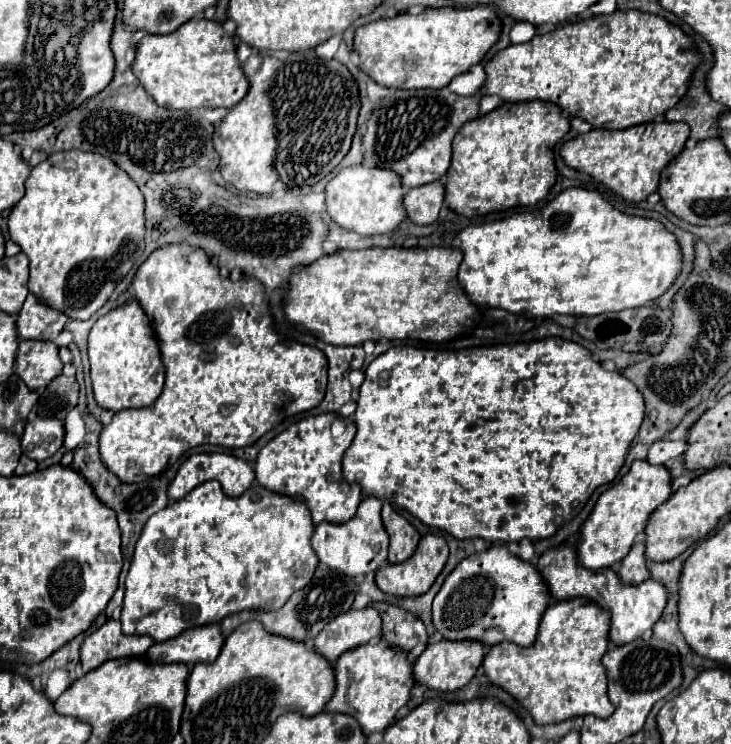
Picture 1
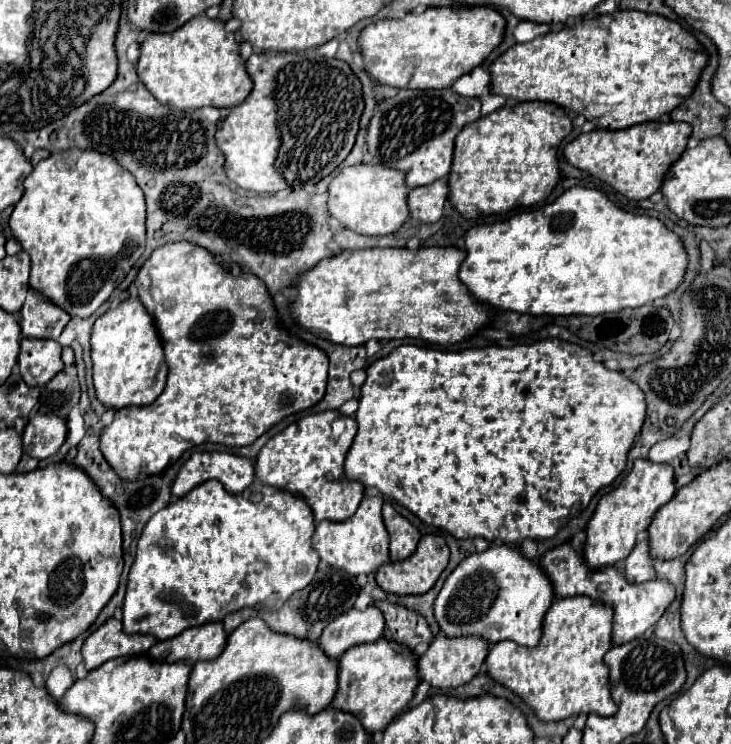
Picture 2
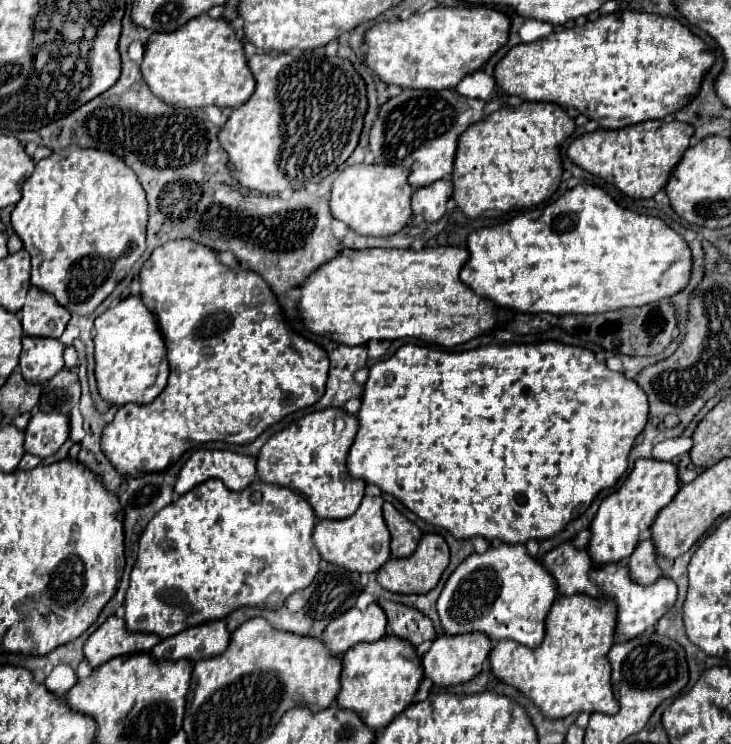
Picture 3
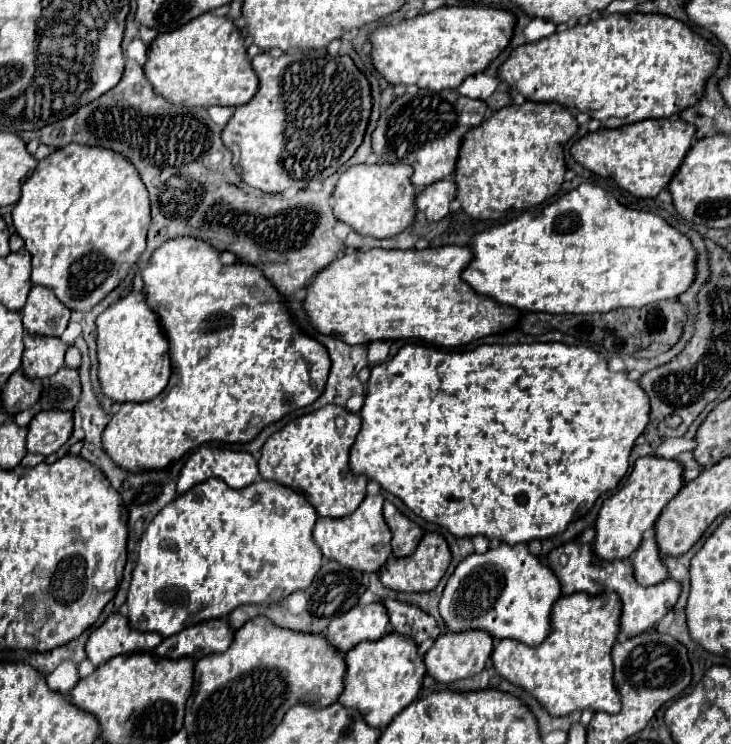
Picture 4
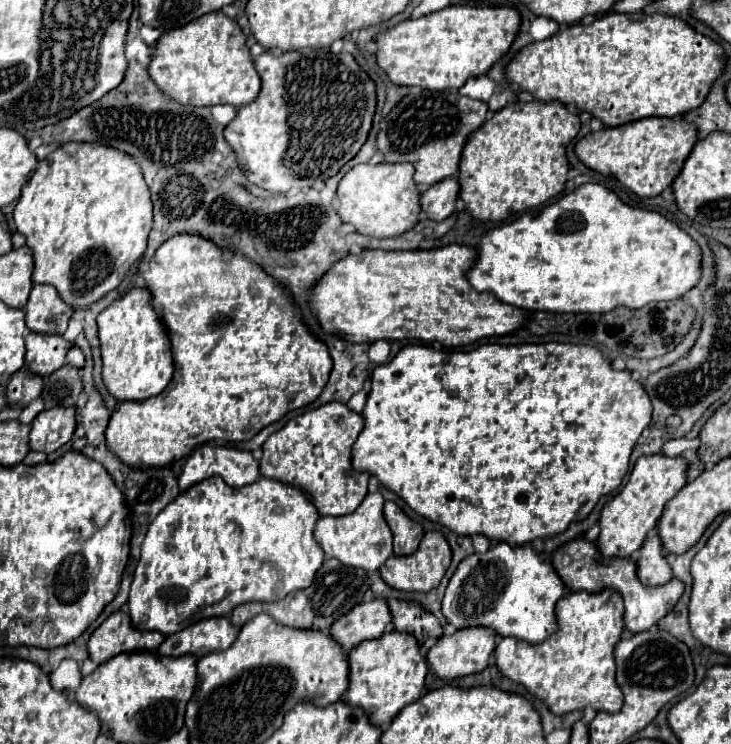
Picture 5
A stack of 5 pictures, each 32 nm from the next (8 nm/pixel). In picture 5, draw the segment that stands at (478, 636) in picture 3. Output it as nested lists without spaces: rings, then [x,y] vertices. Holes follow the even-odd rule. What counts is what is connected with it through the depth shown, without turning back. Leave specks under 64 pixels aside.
[[[462,628],[452,636],[442,636],[430,648],[428,664],[430,664],[430,670],[442,680],[468,676],[468,674],[480,672],[482,668],[488,666],[494,648],[496,648],[496,632],[492,632],[490,628]]]

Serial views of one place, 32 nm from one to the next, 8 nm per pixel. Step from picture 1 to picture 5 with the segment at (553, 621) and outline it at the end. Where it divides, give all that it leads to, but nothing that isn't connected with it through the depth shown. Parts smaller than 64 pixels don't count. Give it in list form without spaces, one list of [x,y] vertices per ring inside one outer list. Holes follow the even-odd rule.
[[[602,590],[602,592],[570,592],[558,602],[558,632],[540,644],[528,644],[516,638],[502,638],[494,650],[496,666],[510,680],[524,684],[532,694],[542,698],[554,714],[566,714],[572,710],[582,710],[592,706],[596,710],[618,712],[624,704],[622,690],[616,684],[616,662],[614,662],[614,646],[620,642],[624,632],[624,604],[618,590]]]

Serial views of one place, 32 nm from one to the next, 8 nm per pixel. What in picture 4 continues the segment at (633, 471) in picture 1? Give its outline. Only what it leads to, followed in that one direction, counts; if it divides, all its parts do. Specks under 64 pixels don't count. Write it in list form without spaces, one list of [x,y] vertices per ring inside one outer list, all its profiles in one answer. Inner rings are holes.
[[[644,456],[636,460],[636,468],[628,476],[628,482],[608,500],[604,500],[596,520],[594,552],[602,560],[630,558],[642,542],[642,534],[654,526],[662,508],[682,488],[682,464],[678,460],[666,460],[658,456]]]

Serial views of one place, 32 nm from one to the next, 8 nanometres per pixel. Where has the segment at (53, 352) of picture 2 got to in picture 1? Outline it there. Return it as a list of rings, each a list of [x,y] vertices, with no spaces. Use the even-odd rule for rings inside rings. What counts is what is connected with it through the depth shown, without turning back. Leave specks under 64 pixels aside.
[[[22,340],[16,356],[16,372],[32,390],[42,390],[62,372],[58,346],[44,340]]]

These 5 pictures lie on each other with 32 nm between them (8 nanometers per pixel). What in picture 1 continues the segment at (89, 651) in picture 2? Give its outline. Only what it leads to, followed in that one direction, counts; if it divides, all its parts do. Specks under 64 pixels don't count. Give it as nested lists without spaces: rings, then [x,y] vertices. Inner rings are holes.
[[[108,620],[82,642],[82,668],[90,672],[112,658],[140,658],[152,644],[150,636],[126,636],[118,620]]]

